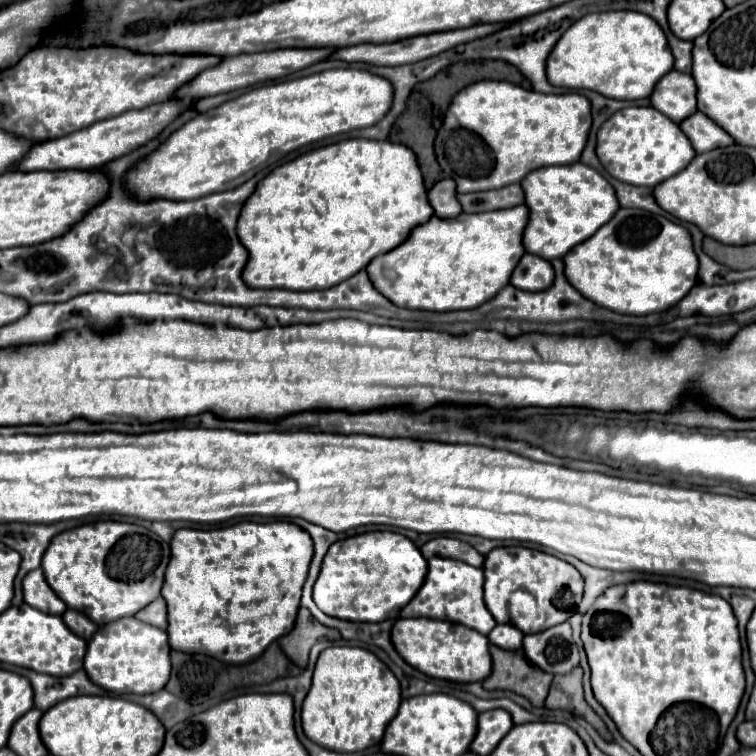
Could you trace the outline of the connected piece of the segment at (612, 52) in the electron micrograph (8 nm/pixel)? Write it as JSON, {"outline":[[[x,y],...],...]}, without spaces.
{"outline":[[[601,12],[575,22],[547,58],[547,80],[561,88],[587,88],[607,98],[649,98],[655,84],[671,72],[675,58],[659,24],[641,12]]]}

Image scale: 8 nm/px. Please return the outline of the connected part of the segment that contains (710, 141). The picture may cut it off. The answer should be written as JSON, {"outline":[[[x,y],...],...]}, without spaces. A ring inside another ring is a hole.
{"outline":[[[695,112],[687,120],[679,124],[683,132],[687,132],[687,138],[691,140],[697,154],[703,154],[711,148],[725,148],[727,144],[735,144],[719,124],[715,124],[711,118],[703,116],[701,112]]]}

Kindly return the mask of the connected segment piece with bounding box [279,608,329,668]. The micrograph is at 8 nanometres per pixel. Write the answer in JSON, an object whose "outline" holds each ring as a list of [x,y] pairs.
{"outline":[[[301,608],[295,628],[287,636],[279,638],[279,646],[293,664],[297,664],[299,668],[305,668],[307,656],[311,650],[309,646],[313,646],[317,640],[321,640],[327,632],[329,632],[329,628],[319,624],[307,608]]]}

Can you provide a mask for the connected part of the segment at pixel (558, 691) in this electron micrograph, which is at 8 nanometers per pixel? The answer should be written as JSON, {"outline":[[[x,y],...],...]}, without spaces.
{"outline":[[[573,668],[571,672],[567,672],[563,676],[555,676],[551,690],[549,690],[549,696],[545,700],[545,706],[551,710],[559,708],[559,710],[579,714],[603,736],[603,740],[611,740],[611,734],[609,734],[605,722],[591,710],[591,706],[583,698],[581,676],[583,676],[581,668]]]}

